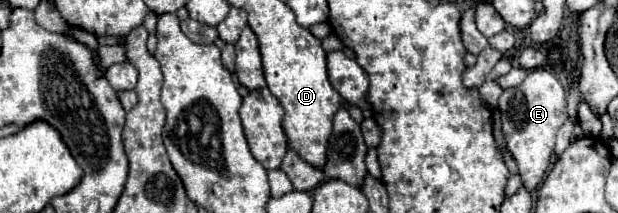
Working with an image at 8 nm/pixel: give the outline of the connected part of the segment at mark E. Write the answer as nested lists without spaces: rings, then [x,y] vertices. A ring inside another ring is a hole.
[[[540,67],[528,71],[528,77],[518,87],[504,89],[498,107],[502,113],[502,133],[506,137],[508,151],[518,163],[524,187],[534,191],[546,177],[546,171],[552,163],[556,133],[568,119],[566,91],[552,69]]]

